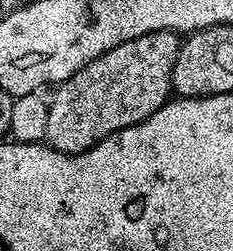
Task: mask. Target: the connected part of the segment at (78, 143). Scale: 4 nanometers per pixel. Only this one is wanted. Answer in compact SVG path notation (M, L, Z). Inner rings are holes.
M152 31L143 37L131 37L131 41L123 41L115 45L107 53L95 57L79 73L75 73L66 83L60 84L57 91L48 100L47 129L44 142L68 155L78 155L91 149L108 135L127 129L136 123L142 123L151 113L155 113L164 103L169 102L173 91L173 70L179 57L182 36L175 31Z

